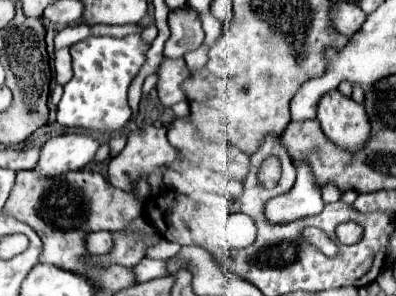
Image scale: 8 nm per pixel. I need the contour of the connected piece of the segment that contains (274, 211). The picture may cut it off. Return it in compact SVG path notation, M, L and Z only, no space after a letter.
M296 162L296 182L290 192L266 202L264 218L272 226L288 224L306 216L314 216L324 208L322 192L316 190L316 178L308 170L308 162Z

